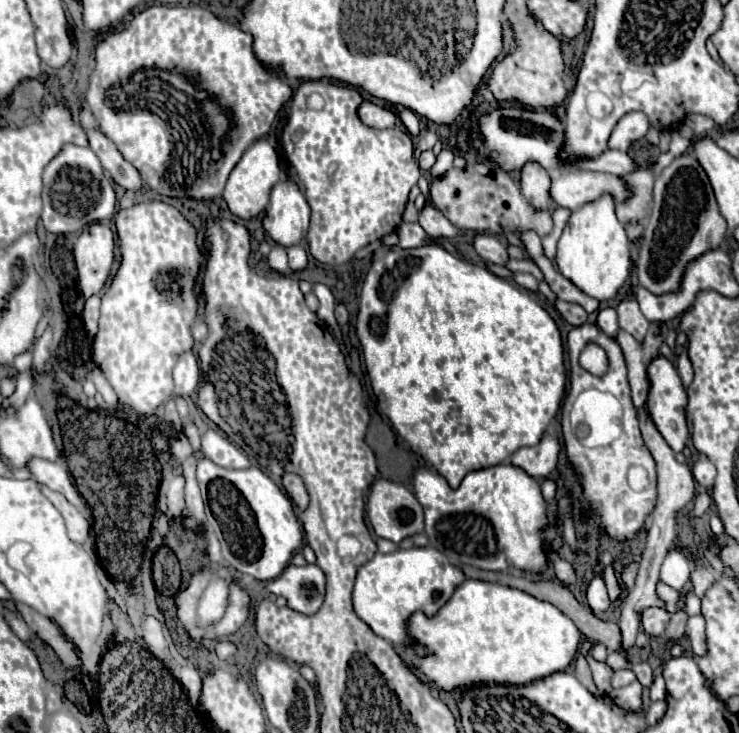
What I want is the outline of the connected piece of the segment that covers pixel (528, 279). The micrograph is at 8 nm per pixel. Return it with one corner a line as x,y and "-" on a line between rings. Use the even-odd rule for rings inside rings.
525,272
515,274
515,282
517,282
519,286
523,286
523,288
531,290
531,292
537,292
537,286
539,286
539,282
537,282
531,274
525,274

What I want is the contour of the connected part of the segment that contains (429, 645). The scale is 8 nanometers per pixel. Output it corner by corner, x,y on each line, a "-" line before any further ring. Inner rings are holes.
471,578
457,588
453,600
449,600
437,616
427,618
421,612
415,612
409,620
409,634
425,646
417,652
419,670
443,690
469,684
529,684
537,678
565,670
577,654
583,638
575,622
553,604
537,600
535,596
511,586

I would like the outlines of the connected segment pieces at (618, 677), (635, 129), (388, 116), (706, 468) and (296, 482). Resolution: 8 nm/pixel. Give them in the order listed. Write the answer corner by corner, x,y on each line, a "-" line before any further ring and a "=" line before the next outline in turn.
617,670
617,672
613,674
611,684
613,684
613,688
623,688
623,686
631,684
633,680
637,680
637,678
635,678
635,674
633,674
631,670
=
629,112
617,122
617,126
609,138
609,148
625,152
629,148
629,144
643,138
647,134
647,130
649,130
649,118
643,112
=
365,100
365,104
361,104
359,116
361,116
361,122
371,126
371,128
393,128
393,126
397,126
397,116
391,108
373,104
369,100
=
701,456
701,458
695,462
695,466
693,466
691,472
693,472
693,476
695,476
695,480
697,480
699,486
703,486
703,488
707,488
707,490
713,488
715,476
717,476
717,468
715,468
705,456
=
285,474
283,476
283,488
287,490
287,494
291,496
291,500
295,502
295,506
299,510
305,510
309,506
309,494
307,494
307,488
305,488
301,476

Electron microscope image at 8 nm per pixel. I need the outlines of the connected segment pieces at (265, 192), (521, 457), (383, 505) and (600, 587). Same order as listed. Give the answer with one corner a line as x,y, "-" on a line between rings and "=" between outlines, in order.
265,138
253,142
245,150
245,154
241,156
241,160
237,162
237,166
233,168
233,172
231,172
229,180
227,180
223,198
225,198
227,206
229,206
229,210
235,216
243,218
243,220
249,220
249,218
259,216
265,210
267,202
269,202
271,186
280,179
280,176
282,176
282,170
274,147
=
545,434
539,444
529,448
519,448
511,456
511,464
517,464
519,468
525,468
533,478
547,478
557,462
559,462
561,444
555,434
=
377,478
371,486
371,492
367,496
367,518
371,522
375,536
391,540
395,544
399,544
403,538
423,532
423,508
419,500
403,484
385,478
=
601,574
593,576
593,580
587,584
587,594
585,596
587,596
587,604
591,606
591,610
595,614
601,614
611,606
609,596
607,596
607,586
605,586
605,580
603,580

